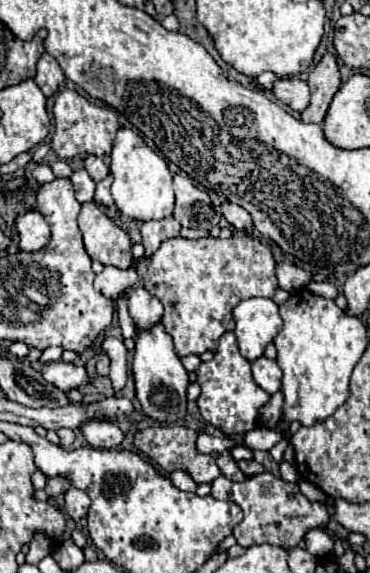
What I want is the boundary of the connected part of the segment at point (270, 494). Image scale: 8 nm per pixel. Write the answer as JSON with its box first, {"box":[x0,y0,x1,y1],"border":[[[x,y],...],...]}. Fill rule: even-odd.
{"box":[212,473,330,549],"border":[[[260,473],[256,477],[248,477],[244,483],[234,483],[232,479],[220,475],[212,483],[212,495],[222,501],[234,501],[242,507],[244,519],[234,529],[234,537],[238,545],[252,547],[252,545],[276,545],[282,549],[296,547],[306,531],[314,527],[326,527],[330,515],[324,503],[320,501],[308,501],[296,483],[286,483],[272,473]]]}

